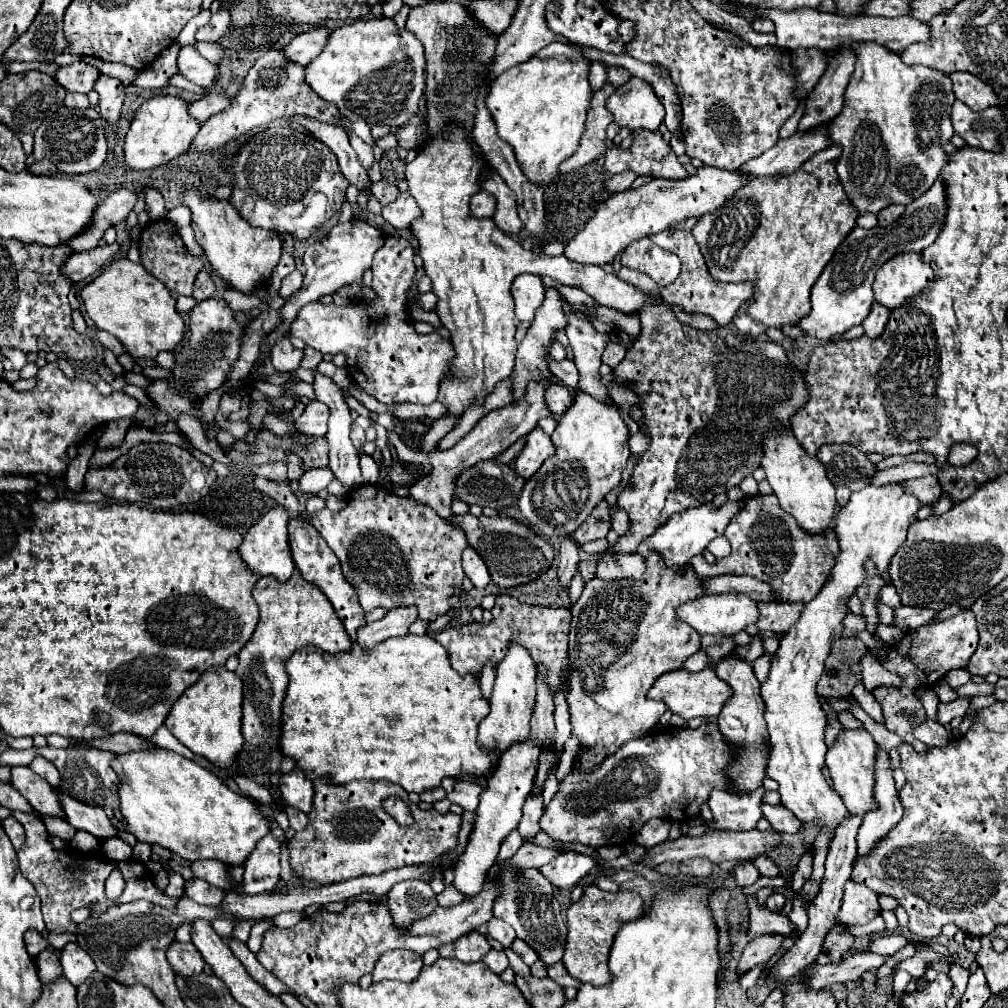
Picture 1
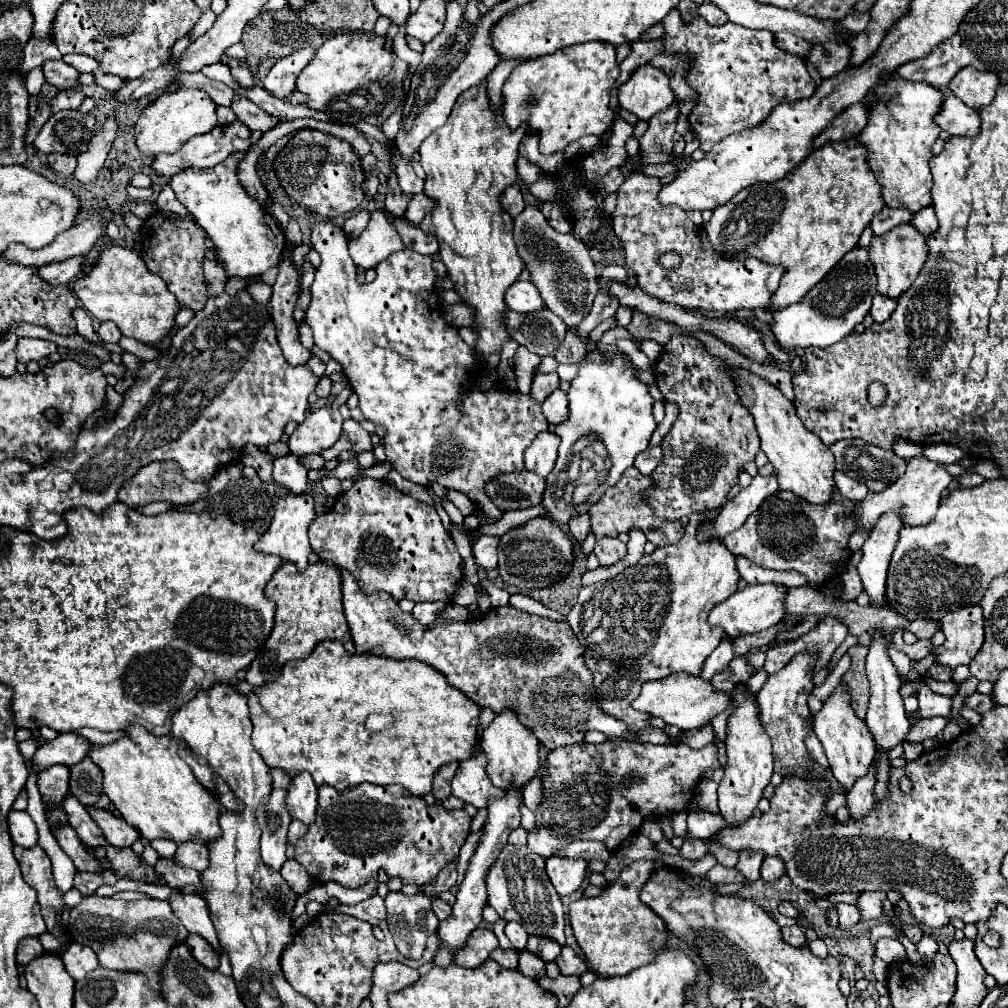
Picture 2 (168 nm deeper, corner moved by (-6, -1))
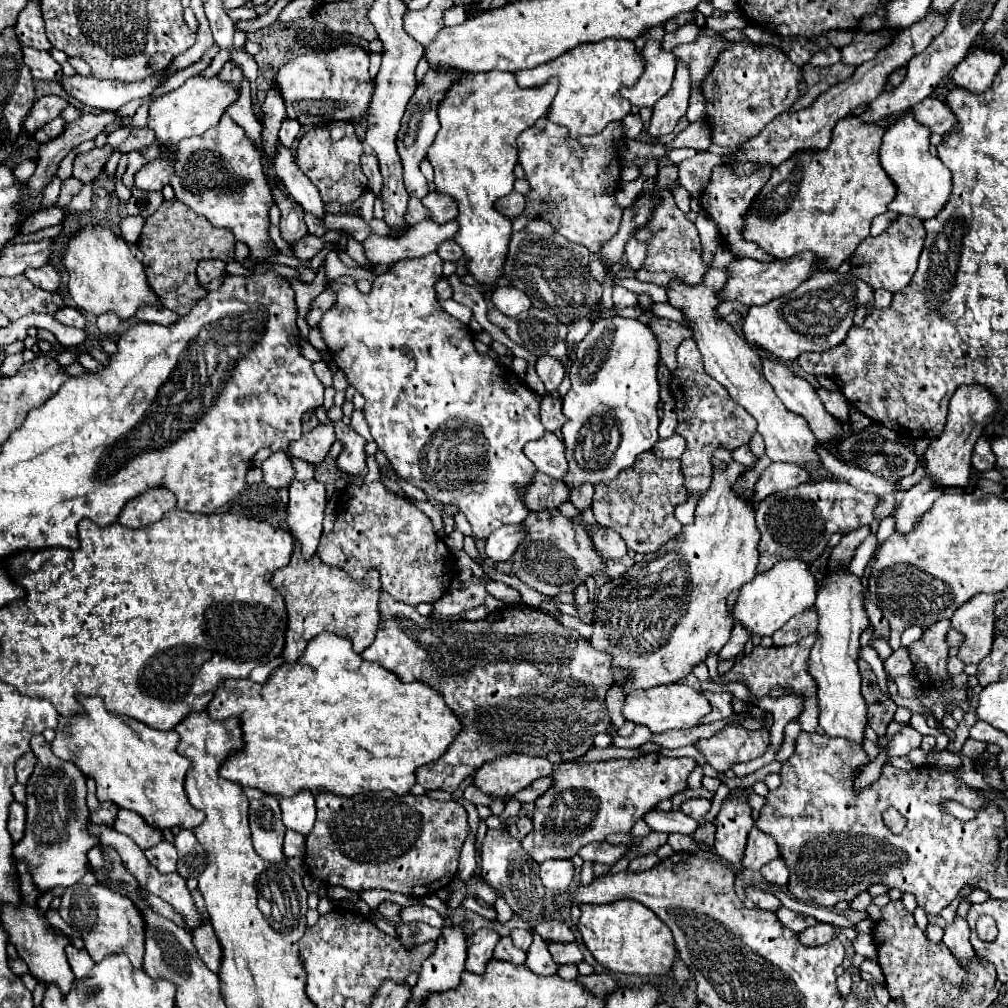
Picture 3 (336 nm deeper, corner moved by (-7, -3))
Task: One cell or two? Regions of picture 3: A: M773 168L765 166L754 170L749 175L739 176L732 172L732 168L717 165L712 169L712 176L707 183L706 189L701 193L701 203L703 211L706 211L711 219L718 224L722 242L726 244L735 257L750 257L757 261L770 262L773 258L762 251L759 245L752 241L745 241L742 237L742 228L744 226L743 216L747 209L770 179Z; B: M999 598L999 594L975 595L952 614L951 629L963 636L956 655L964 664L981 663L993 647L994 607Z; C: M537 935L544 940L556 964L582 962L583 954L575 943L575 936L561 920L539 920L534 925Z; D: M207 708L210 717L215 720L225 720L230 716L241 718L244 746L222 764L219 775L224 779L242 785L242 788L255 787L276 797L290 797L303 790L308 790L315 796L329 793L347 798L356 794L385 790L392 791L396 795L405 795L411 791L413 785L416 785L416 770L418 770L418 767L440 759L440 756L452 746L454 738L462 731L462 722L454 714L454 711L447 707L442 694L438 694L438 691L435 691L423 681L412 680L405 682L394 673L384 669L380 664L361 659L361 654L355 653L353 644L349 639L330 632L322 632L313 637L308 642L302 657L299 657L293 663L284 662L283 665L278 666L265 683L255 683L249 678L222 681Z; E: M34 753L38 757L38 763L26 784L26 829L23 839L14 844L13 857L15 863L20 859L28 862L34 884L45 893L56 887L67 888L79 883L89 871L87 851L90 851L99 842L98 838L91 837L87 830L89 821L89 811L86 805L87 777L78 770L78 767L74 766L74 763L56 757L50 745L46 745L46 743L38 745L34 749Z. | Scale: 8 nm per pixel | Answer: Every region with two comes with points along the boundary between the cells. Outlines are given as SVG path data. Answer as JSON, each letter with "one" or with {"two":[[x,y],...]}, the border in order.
{"A":"one","B":"one","C":{"two":[[574,942],[551,942],[547,946]]},"D":"one","E":"one"}

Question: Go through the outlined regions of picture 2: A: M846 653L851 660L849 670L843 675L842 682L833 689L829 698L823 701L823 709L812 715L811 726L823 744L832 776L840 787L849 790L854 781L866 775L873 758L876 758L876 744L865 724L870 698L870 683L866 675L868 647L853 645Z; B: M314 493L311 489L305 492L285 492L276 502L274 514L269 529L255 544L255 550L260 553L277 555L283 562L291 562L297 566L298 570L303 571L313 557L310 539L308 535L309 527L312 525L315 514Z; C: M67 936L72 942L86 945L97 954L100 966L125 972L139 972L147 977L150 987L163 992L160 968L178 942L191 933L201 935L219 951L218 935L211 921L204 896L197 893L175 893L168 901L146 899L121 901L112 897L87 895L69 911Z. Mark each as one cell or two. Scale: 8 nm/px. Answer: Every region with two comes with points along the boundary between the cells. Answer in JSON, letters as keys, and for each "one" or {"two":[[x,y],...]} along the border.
{"A":{"two":[[842,682],[849,695],[849,704],[852,711],[864,721]]},"B":"one","C":{"two":[[168,901],[173,915],[189,933]]}}

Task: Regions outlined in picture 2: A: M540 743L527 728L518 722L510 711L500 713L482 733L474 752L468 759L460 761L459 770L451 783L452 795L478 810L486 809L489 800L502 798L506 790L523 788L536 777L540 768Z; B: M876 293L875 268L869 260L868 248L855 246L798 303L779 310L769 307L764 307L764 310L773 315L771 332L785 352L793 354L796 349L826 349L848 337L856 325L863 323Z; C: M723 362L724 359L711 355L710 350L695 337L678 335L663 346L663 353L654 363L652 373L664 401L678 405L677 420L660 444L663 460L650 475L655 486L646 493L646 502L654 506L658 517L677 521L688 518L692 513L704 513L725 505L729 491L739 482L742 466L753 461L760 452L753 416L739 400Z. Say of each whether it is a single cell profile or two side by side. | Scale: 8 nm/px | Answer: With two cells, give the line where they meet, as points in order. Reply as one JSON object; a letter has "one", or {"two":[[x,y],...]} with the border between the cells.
{"A":{"two":[[479,741],[480,749],[486,757],[484,767],[488,779],[495,786],[505,790]]},"B":"one","C":"one"}

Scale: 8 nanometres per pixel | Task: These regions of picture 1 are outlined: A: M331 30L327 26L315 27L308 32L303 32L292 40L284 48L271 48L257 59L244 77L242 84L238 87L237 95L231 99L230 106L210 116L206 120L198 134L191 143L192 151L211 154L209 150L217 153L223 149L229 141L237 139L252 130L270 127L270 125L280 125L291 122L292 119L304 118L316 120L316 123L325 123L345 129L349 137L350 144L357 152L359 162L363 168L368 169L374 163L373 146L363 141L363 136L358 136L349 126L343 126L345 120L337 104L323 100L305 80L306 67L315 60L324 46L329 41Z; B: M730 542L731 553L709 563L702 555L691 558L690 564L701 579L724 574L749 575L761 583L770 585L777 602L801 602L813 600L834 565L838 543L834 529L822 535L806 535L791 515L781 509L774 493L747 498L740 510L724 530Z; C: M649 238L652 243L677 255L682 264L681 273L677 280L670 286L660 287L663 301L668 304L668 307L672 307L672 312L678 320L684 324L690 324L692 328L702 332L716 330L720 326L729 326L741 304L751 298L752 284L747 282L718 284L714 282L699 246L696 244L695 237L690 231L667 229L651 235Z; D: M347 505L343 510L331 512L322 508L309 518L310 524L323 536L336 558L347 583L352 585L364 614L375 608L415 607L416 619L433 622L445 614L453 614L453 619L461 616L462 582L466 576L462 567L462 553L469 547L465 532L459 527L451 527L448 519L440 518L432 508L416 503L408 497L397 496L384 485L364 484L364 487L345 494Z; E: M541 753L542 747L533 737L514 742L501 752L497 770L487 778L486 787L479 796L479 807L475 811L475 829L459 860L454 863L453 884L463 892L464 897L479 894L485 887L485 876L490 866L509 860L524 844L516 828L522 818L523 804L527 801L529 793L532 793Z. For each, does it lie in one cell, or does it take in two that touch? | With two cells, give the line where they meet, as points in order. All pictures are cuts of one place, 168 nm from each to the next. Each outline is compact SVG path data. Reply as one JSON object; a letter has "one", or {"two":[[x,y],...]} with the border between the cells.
{"A":{"two":[[284,48],[285,54],[290,59],[301,63],[305,67]]},"B":"one","C":{"two":[[672,307],[677,307],[689,314],[706,315],[718,326]]},"D":"one","E":{"two":[[515,830],[513,829],[500,842],[495,859],[496,862]]}}

